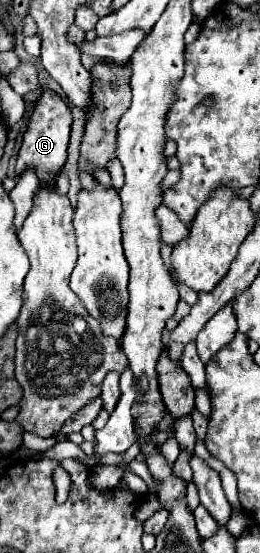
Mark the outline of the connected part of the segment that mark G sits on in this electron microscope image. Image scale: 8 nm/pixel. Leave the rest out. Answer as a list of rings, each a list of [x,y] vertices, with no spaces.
[[[50,87],[42,89],[42,95],[38,97],[32,117],[28,121],[28,129],[24,133],[24,141],[18,153],[18,161],[16,161],[16,173],[22,173],[24,167],[32,165],[38,173],[40,183],[54,183],[54,177],[58,175],[58,171],[62,169],[64,161],[66,161],[66,149],[68,149],[68,139],[70,139],[70,125],[72,125],[72,113],[68,109],[68,105],[64,103],[64,99],[52,91]]]

